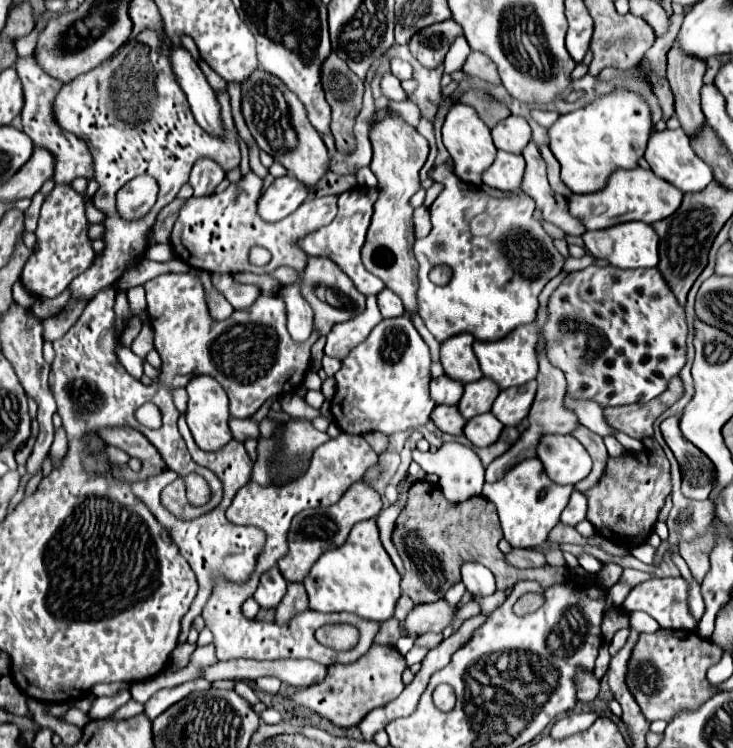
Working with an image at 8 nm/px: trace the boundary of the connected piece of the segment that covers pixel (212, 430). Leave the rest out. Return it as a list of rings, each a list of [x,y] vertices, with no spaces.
[[[195,375],[189,383],[187,383],[187,411],[185,411],[185,421],[193,433],[195,443],[203,449],[203,451],[217,451],[221,449],[225,443],[231,441],[231,429],[229,429],[229,399],[225,389],[207,375]]]

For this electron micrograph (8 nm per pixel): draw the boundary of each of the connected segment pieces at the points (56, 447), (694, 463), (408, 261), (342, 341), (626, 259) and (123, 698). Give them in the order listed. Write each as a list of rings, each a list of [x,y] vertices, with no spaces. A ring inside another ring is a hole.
[[[57,429],[57,431],[55,431],[55,441],[53,441],[53,445],[51,445],[51,453],[49,453],[49,455],[63,459],[65,453],[67,453],[67,435],[65,435],[63,429]]]
[[[673,415],[661,423],[661,433],[675,459],[683,465],[683,495],[689,499],[707,499],[713,491],[713,463],[699,451],[691,441],[687,441],[679,429],[679,415]]]
[[[387,111],[383,121],[375,121],[369,129],[369,139],[373,145],[371,171],[375,173],[379,185],[379,199],[375,201],[375,213],[367,231],[367,241],[363,245],[363,265],[367,271],[375,273],[387,289],[397,293],[407,309],[407,313],[417,311],[417,261],[413,255],[413,207],[409,199],[421,189],[419,169],[427,161],[429,145],[423,135],[417,133],[401,115]]]
[[[377,295],[367,297],[367,309],[365,309],[365,313],[361,313],[359,317],[351,319],[351,321],[333,325],[333,329],[327,335],[325,355],[343,361],[343,357],[347,357],[347,353],[351,349],[355,349],[355,345],[361,345],[367,339],[367,335],[371,333],[371,329],[381,319],[383,317],[381,317],[379,307],[377,307]]]
[[[621,223],[603,231],[585,231],[583,237],[585,247],[589,249],[589,253],[597,259],[607,259],[613,267],[619,269],[639,269],[639,267],[657,267],[659,263],[659,255],[657,255],[657,247],[659,247],[659,237],[653,231],[651,225],[647,223]]]
[[[127,689],[119,691],[119,693],[113,695],[113,697],[97,697],[88,715],[91,719],[105,719],[105,717],[111,717],[121,705],[125,705],[125,703],[129,701],[129,697],[131,697],[131,693],[129,693]]]

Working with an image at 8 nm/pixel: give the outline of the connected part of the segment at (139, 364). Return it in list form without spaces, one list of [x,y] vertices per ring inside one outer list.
[[[119,347],[117,349],[117,357],[121,361],[121,365],[127,369],[127,373],[135,379],[141,379],[143,375],[143,359],[139,359],[129,347]]]

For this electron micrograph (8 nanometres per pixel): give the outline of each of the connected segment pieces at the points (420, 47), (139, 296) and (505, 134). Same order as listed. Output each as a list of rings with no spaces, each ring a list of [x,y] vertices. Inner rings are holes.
[[[447,19],[415,33],[411,37],[409,51],[423,67],[437,69],[443,63],[451,43],[459,35],[463,35],[463,29],[459,29],[459,25],[453,19]]]
[[[141,285],[137,287],[131,287],[127,291],[127,297],[129,297],[129,305],[131,305],[131,311],[135,317],[139,317],[139,313],[147,307],[147,301],[145,301],[145,291]]]
[[[509,115],[491,129],[491,135],[497,149],[509,153],[521,153],[523,147],[531,141],[531,127],[523,117]]]

